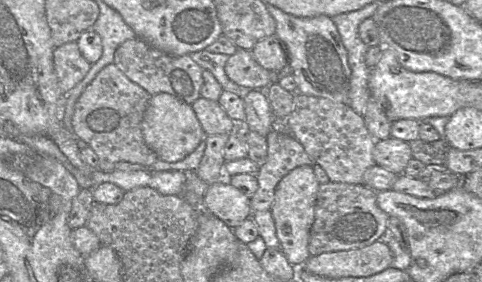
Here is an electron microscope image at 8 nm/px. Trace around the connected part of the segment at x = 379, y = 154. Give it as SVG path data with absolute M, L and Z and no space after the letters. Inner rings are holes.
M390 136L387 139L376 140L373 158L376 165L400 175L404 173L413 157L408 142Z

